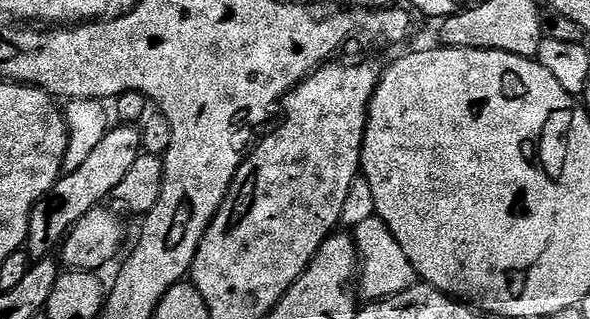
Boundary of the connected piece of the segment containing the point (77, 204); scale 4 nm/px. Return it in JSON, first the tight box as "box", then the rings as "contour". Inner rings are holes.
{"box":[25,125,142,261],"contour":[[[117,125],[106,132],[103,141],[92,150],[78,170],[59,177],[52,190],[34,204],[29,218],[25,247],[31,261],[44,260],[59,247],[74,224],[109,199],[112,190],[124,180],[133,162],[142,154],[141,131],[133,125]]]}

